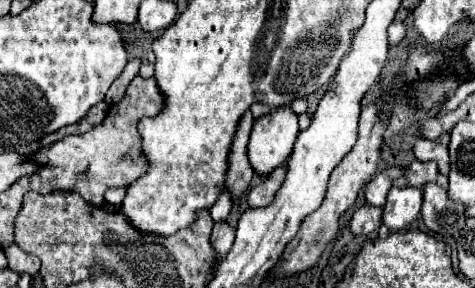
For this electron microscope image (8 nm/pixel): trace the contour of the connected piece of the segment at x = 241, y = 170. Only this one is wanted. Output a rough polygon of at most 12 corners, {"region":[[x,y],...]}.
{"region":[[240,118],[228,154],[226,186],[244,192],[254,176],[248,160],[248,140],[254,118]]}

